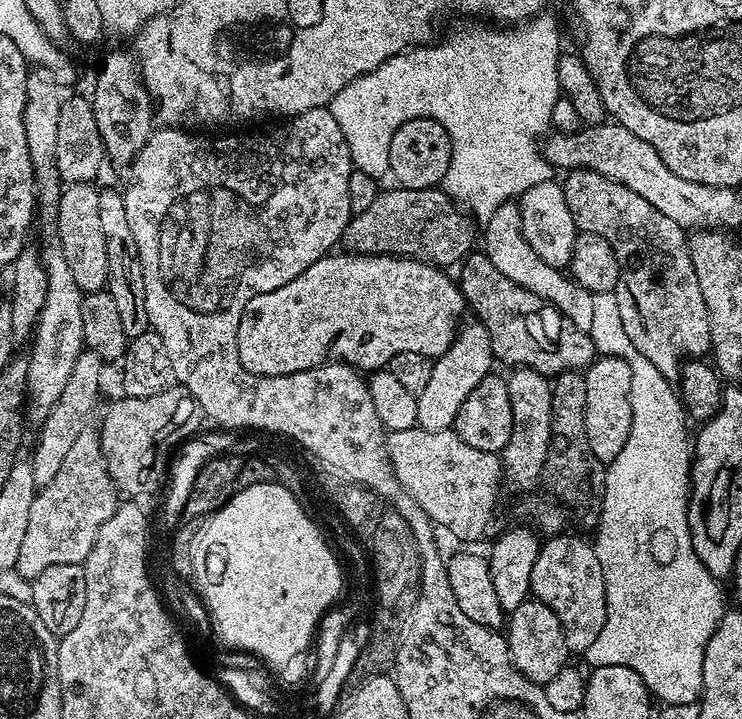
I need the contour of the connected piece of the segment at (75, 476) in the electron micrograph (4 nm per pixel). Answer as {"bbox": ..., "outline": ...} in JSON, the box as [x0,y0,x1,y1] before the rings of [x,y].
{"bbox":[16,430,120,581],"outline":[[[85,430],[70,446],[62,469],[47,486],[37,491],[31,503],[16,573],[33,581],[52,565],[83,563],[93,549],[98,530],[114,515],[119,505],[120,492],[109,476],[101,437],[95,431]]]}

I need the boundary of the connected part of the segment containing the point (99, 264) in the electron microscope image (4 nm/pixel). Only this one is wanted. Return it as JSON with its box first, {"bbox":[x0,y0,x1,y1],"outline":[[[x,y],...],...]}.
{"bbox":[58,183,108,292],"outline":[[[91,183],[70,184],[61,191],[60,209],[58,210],[58,235],[62,242],[62,254],[66,263],[70,265],[70,271],[74,282],[78,282],[80,291],[102,292],[108,287],[108,251],[106,250],[106,234],[102,234],[102,214],[98,214],[99,191]]]}

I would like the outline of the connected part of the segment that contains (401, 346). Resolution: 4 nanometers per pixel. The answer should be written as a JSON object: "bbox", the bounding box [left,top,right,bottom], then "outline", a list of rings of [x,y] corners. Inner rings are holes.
{"bbox":[238,254,465,376],"outline":[[[329,254],[320,260],[311,261],[298,278],[286,282],[277,288],[257,292],[250,302],[246,302],[242,318],[238,322],[238,358],[242,358],[242,366],[256,376],[295,376],[311,368],[321,368],[323,364],[350,364],[357,370],[379,370],[394,358],[394,354],[420,354],[429,358],[441,356],[452,345],[453,339],[461,323],[460,311],[465,311],[464,295],[455,279],[447,276],[447,271],[431,264],[423,264],[420,260],[406,260],[398,256],[357,256],[355,254]]]}

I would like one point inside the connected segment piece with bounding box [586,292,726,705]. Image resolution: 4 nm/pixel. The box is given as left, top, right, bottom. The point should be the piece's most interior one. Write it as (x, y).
(663, 605)

